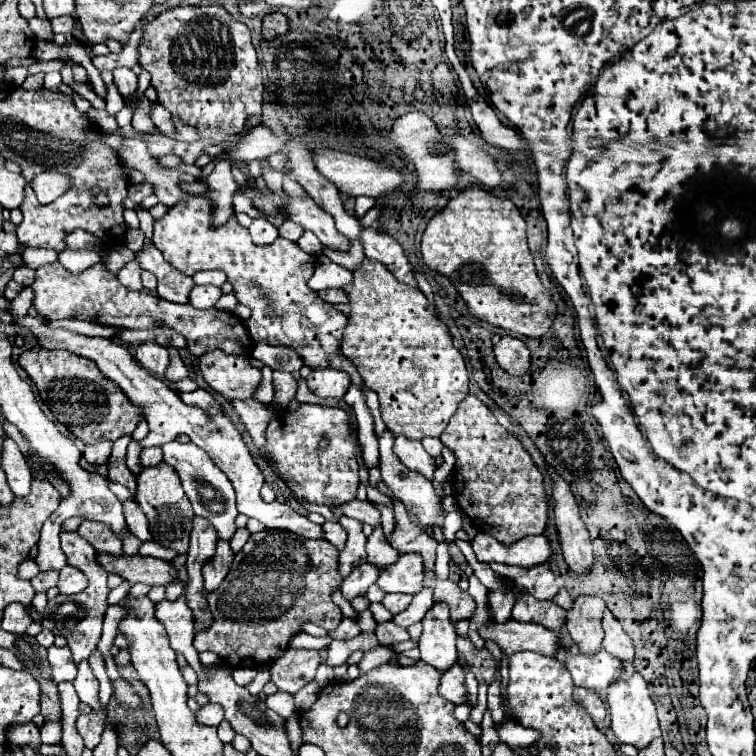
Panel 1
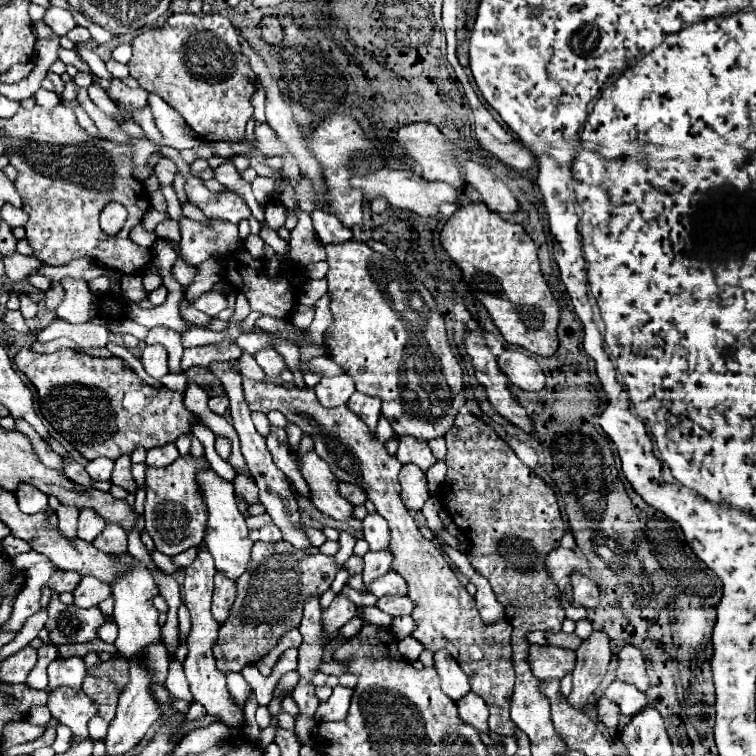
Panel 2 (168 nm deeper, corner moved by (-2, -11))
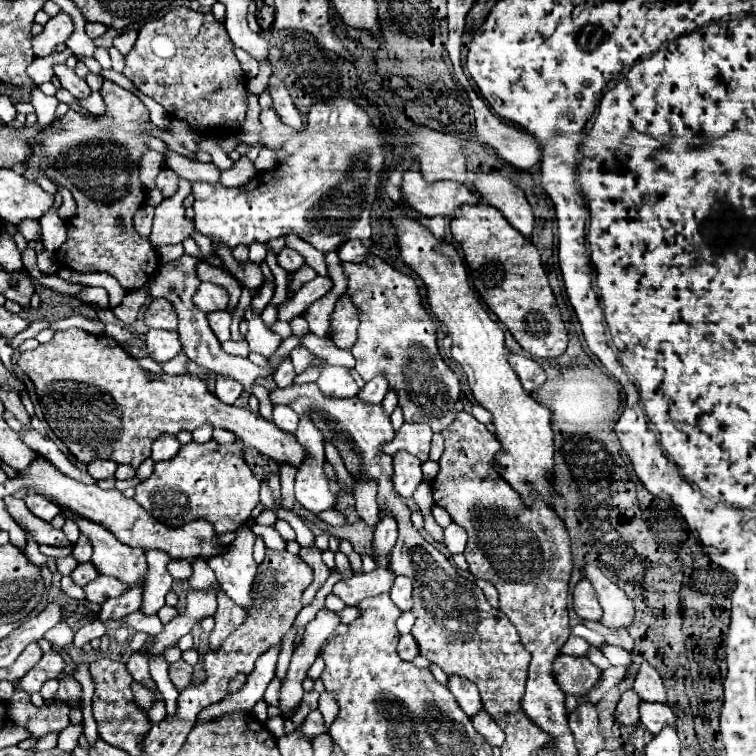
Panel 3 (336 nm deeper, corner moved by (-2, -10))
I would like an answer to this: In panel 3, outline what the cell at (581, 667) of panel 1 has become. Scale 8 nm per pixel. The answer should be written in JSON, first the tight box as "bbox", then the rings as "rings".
{"bbox":[640,701,676,735],"rings":[[[642,701],[640,719],[642,719],[642,725],[646,725],[646,729],[654,735],[660,733],[664,727],[676,727],[676,715],[668,705],[662,705],[662,703]]]}

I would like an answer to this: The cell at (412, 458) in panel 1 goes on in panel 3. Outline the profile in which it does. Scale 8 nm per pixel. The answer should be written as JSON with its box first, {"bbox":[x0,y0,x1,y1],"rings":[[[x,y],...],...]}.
{"bbox":[382,423,432,461],"rings":[[[404,423],[394,439],[390,443],[382,445],[382,451],[388,455],[394,455],[396,451],[408,451],[414,457],[418,457],[420,461],[428,459],[428,451],[430,451],[430,439],[432,439],[432,429],[424,427],[420,423]]]}

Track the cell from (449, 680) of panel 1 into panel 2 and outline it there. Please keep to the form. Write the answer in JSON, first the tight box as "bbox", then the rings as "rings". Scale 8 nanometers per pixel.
{"bbox":[456,692,488,732],"rings":[[[468,692],[468,696],[464,696],[464,700],[456,702],[456,706],[458,706],[460,718],[466,724],[478,728],[480,732],[488,732],[488,706],[478,694]]]}

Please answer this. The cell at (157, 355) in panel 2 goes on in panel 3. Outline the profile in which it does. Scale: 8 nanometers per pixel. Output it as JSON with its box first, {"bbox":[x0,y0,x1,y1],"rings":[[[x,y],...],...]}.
{"bbox":[146,329,182,361],"rings":[[[150,329],[146,335],[146,347],[156,361],[168,361],[180,353],[182,345],[180,345],[176,331]]]}

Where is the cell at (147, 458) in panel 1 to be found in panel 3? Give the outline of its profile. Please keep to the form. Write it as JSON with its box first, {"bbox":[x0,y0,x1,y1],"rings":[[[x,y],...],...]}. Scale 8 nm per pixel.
{"bbox":[152,435,180,461],"rings":[[[162,435],[160,439],[156,439],[156,443],[152,443],[152,459],[154,461],[164,461],[164,459],[172,459],[180,449],[180,443],[174,435]]]}

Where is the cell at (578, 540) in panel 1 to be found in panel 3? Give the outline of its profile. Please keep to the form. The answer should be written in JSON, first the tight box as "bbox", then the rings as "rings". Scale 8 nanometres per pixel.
{"bbox":[574,579,602,621],"rings":[[[582,579],[574,589],[574,609],[582,619],[588,619],[588,621],[602,619],[602,607],[600,607],[596,591],[588,579]]]}

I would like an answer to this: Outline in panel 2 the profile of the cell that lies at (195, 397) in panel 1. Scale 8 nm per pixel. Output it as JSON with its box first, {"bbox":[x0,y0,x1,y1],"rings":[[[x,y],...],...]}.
{"bbox":[208,396,228,414],"rings":[[[212,396],[210,400],[208,400],[208,406],[210,406],[210,410],[212,412],[216,412],[216,414],[224,414],[226,412],[226,408],[228,408],[228,396]]]}

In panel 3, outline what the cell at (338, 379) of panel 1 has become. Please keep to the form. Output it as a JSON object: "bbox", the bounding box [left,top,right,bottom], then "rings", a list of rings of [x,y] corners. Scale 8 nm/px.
{"bbox":[316,365,360,397],"rings":[[[336,365],[324,367],[316,383],[322,389],[322,393],[328,397],[354,397],[360,391],[360,387],[350,375],[350,369]]]}

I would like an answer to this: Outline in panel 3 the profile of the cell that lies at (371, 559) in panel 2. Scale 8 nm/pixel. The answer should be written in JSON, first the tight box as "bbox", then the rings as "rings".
{"bbox":[374,507,396,565],"rings":[[[388,507],[380,509],[380,523],[374,527],[374,553],[378,555],[378,565],[388,565],[388,555],[396,543],[396,519],[388,515]]]}

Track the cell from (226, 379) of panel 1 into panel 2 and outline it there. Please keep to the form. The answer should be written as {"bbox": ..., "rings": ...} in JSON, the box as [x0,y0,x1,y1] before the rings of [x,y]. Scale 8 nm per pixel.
{"bbox":[242,376,516,736],"rings":[[[244,376],[242,388],[250,410],[258,410],[264,414],[270,410],[282,412],[290,422],[298,424],[304,434],[312,434],[316,454],[328,462],[334,476],[346,482],[356,480],[362,484],[364,492],[368,494],[368,500],[376,506],[378,514],[384,516],[390,526],[390,552],[394,556],[392,570],[396,570],[408,582],[408,598],[414,602],[412,618],[416,620],[416,630],[412,632],[412,636],[432,652],[446,648],[468,676],[472,690],[482,696],[486,706],[490,708],[490,730],[500,736],[512,736],[516,728],[510,720],[510,700],[514,686],[510,646],[512,626],[502,620],[496,624],[484,624],[482,628],[474,598],[468,594],[462,580],[456,578],[442,552],[420,534],[412,514],[400,500],[398,472],[402,464],[386,454],[384,444],[380,444],[368,434],[366,424],[348,406],[324,408],[316,400],[312,388],[284,388],[282,384],[276,384],[272,380],[256,382]]]}

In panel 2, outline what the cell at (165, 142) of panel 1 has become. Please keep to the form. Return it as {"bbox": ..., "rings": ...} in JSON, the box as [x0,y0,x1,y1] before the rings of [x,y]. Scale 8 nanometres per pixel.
{"bbox":[154,156,178,184],"rings":[[[160,156],[158,164],[154,166],[154,174],[160,180],[160,184],[172,184],[176,170],[178,170],[176,164],[170,158],[164,158],[164,156]]]}

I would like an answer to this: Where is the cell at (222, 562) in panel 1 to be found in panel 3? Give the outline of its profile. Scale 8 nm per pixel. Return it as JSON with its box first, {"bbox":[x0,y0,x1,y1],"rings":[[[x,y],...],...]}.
{"bbox":[210,591,246,649],"rings":[[[220,591],[218,595],[218,611],[216,611],[216,627],[210,633],[210,649],[220,647],[220,643],[224,643],[224,639],[236,631],[236,627],[240,627],[240,623],[244,623],[246,613],[242,607],[238,607],[236,603],[232,603],[232,599],[228,599],[228,595],[224,595]]]}

